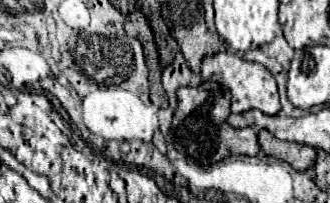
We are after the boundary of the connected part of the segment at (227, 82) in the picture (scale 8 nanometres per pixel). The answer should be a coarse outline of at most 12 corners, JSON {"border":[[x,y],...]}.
{"border":[[237,54],[201,64],[203,80],[231,90],[231,112],[281,110],[273,74]]}

